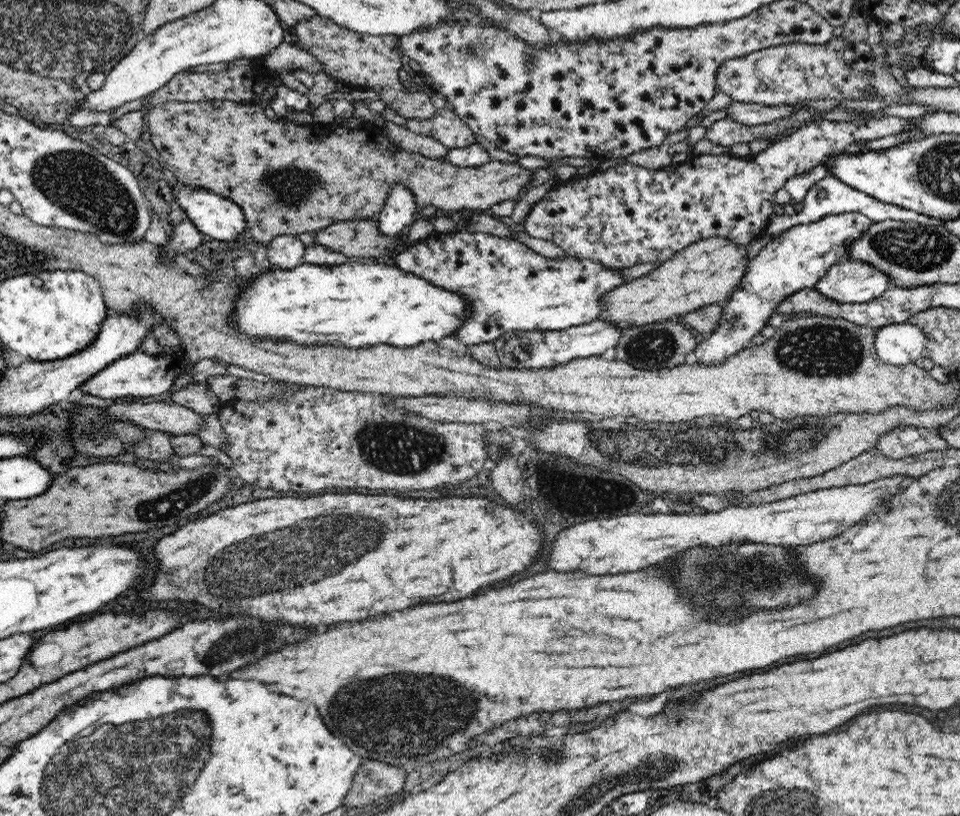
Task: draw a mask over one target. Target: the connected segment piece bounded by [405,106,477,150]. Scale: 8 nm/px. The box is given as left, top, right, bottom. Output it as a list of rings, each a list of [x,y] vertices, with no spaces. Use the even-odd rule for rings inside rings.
[[[449,106],[437,109],[436,114],[428,120],[406,120],[405,127],[418,135],[441,142],[449,150],[477,143],[477,135]]]

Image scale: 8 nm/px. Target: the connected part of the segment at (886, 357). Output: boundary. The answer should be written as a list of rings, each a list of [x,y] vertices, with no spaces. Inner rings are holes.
[[[894,323],[878,329],[874,344],[882,362],[900,366],[913,363],[924,355],[927,338],[924,332],[913,324]]]

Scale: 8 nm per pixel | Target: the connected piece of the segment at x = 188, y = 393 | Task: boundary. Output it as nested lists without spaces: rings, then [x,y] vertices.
[[[193,382],[172,393],[171,401],[168,398],[167,402],[185,406],[202,415],[218,414],[224,404],[224,401],[208,389],[205,383],[194,385]]]

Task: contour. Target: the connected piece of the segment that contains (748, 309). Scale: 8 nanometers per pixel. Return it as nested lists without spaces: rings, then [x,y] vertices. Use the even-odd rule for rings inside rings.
[[[859,212],[829,214],[808,224],[793,226],[789,230],[781,232],[774,239],[769,239],[757,256],[749,260],[744,279],[740,280],[740,286],[736,286],[735,291],[732,292],[728,305],[722,308],[722,320],[720,320],[718,328],[710,334],[700,336],[698,346],[692,352],[698,358],[697,362],[702,363],[702,365],[717,365],[726,357],[736,354],[743,348],[752,346],[751,339],[764,326],[768,326],[766,321],[776,313],[777,304],[796,291],[814,287],[833,264],[845,258],[850,244],[854,244],[854,240],[858,240],[873,222],[872,219]]]

